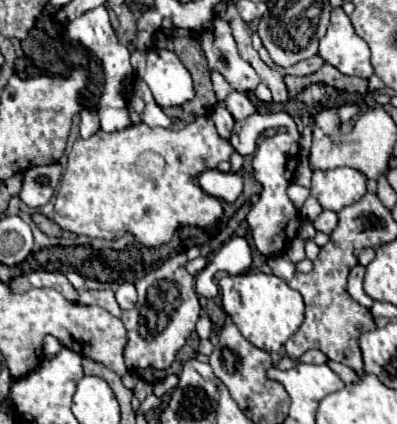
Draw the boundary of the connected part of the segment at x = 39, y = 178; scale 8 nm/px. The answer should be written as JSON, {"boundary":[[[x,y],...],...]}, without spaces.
{"boundary":[[[60,163],[26,169],[24,171],[24,183],[22,183],[22,189],[18,193],[20,201],[32,209],[46,205],[54,195],[54,189],[60,181],[60,175],[62,175]]]}

